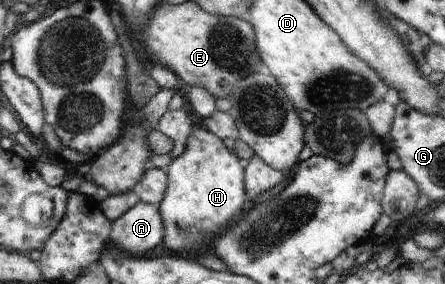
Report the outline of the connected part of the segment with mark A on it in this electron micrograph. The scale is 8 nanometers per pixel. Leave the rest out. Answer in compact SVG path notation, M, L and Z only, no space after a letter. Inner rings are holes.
M144 202L134 205L127 213L114 219L110 225L110 235L108 235L108 246L119 249L122 253L132 257L143 257L144 253L153 250L158 245L163 244L164 223L160 217L160 211Z

